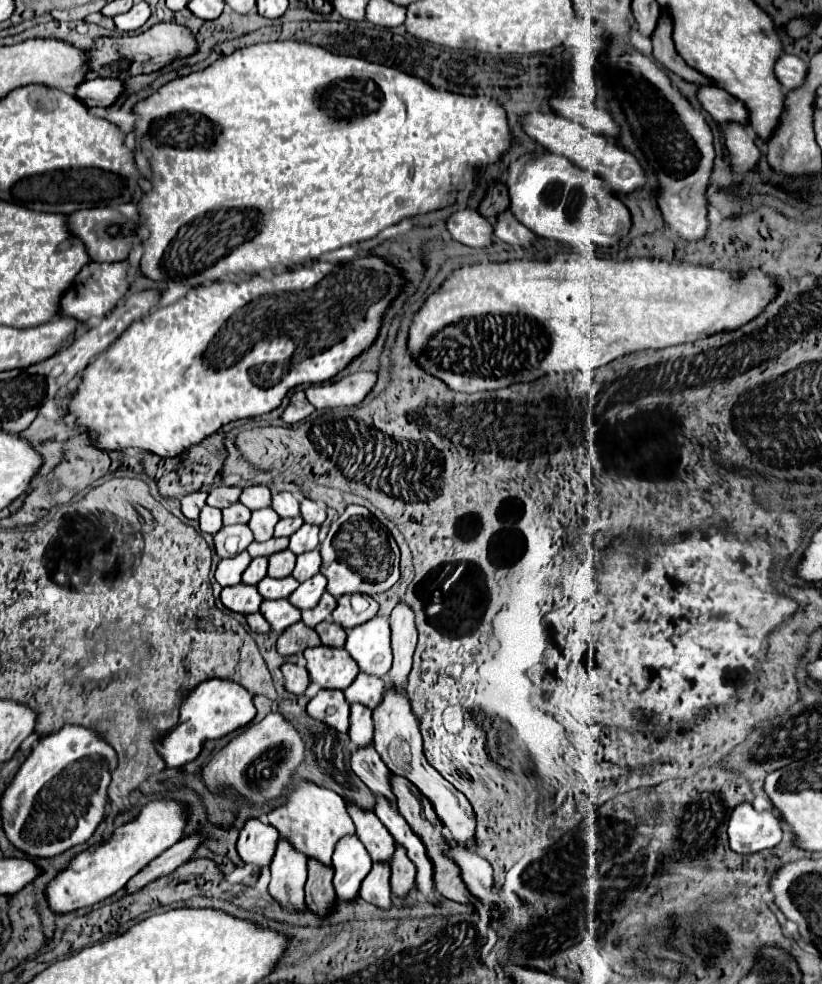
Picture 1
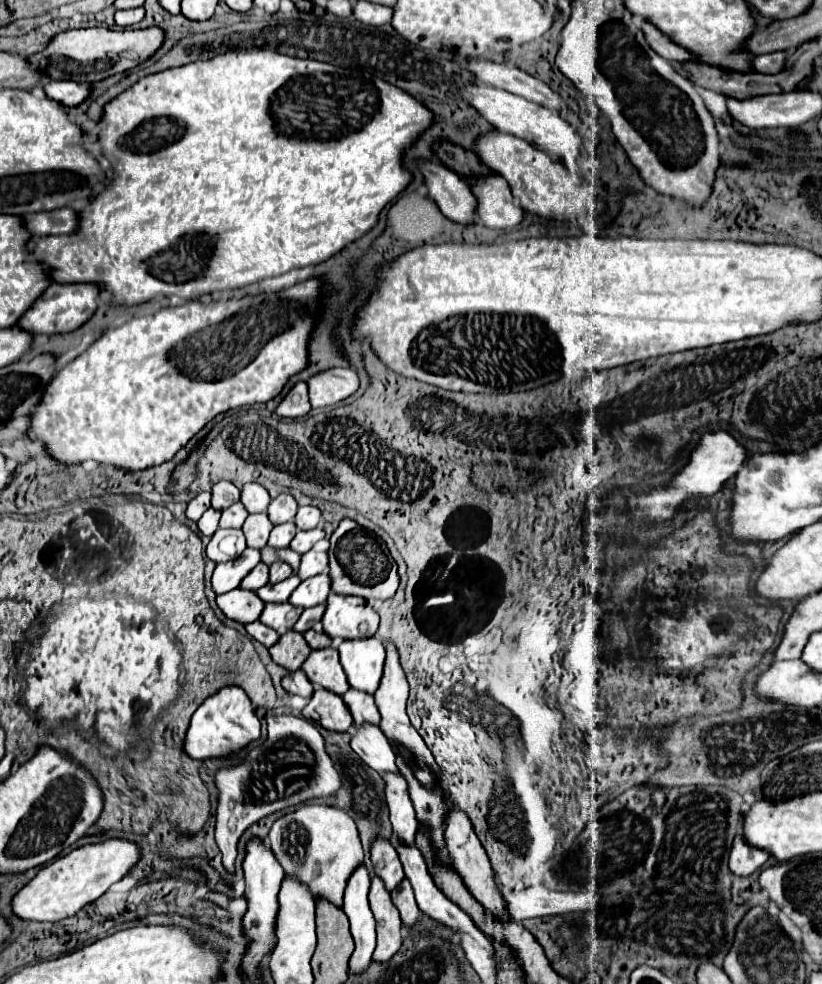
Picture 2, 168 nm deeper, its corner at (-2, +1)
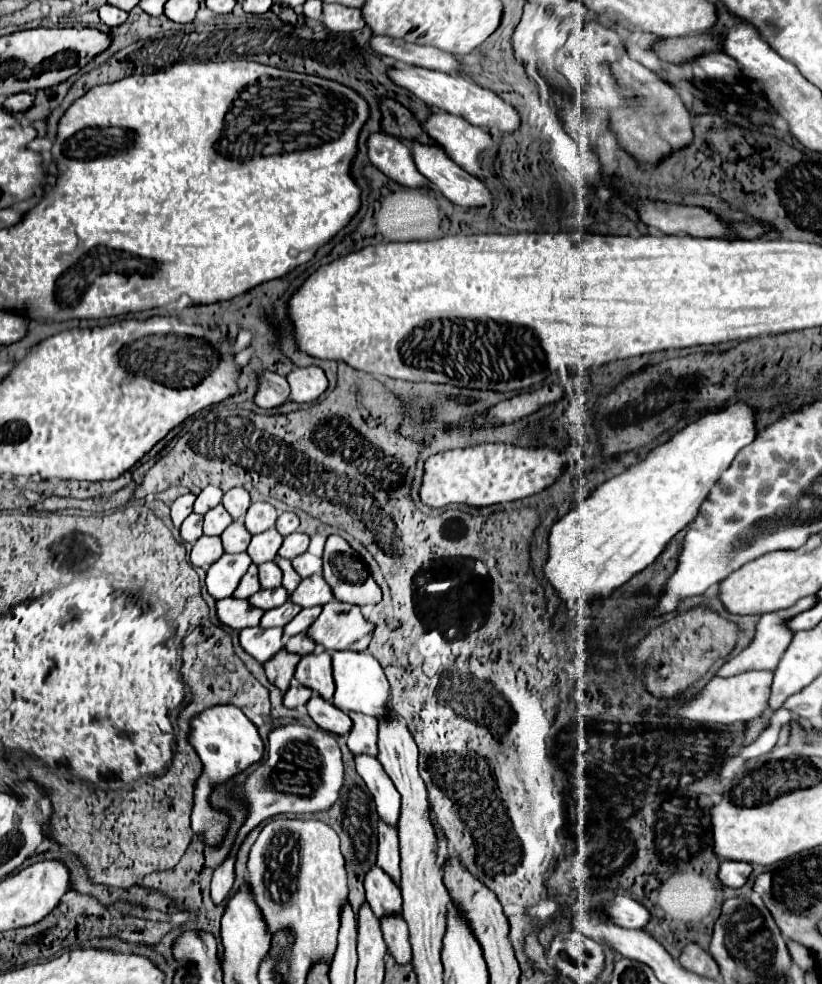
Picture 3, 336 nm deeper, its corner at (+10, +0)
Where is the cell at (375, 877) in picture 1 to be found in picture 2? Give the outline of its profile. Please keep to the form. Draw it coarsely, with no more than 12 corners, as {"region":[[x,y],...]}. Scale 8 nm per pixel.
{"region":[[383,880],[371,882],[377,920],[373,960],[387,962],[401,946],[401,918]]}

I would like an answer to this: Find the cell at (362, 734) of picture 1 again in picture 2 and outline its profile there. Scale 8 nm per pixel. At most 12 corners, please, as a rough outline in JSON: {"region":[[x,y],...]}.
{"region":[[357,726],[351,748],[381,776],[399,772],[377,726]]}

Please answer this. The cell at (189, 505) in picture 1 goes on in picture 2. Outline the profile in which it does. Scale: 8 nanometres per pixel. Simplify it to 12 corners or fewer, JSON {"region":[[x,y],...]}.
{"region":[[211,492],[197,494],[187,504],[187,518],[197,522],[211,506]]}

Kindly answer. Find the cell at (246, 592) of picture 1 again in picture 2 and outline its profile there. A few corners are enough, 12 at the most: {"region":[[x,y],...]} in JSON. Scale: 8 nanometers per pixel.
{"region":[[235,588],[217,596],[227,618],[249,624],[265,602],[251,590]]}

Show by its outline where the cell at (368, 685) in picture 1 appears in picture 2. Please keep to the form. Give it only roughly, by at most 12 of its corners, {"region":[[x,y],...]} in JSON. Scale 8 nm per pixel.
{"region":[[357,690],[343,696],[357,726],[379,724],[373,696]]}

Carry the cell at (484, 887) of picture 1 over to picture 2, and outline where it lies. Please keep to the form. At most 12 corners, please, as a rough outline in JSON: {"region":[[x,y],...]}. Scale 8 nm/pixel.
{"region":[[531,886],[503,896],[513,920],[587,912],[601,904],[589,890]]}

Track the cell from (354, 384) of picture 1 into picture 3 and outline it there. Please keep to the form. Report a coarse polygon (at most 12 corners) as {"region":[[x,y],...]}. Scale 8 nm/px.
{"region":[[321,367],[287,375],[291,401],[313,403],[329,387]]}

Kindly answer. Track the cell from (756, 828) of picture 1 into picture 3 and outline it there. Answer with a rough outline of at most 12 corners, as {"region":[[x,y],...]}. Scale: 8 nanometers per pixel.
{"region":[[723,859],[719,879],[727,887],[743,887],[753,867]]}

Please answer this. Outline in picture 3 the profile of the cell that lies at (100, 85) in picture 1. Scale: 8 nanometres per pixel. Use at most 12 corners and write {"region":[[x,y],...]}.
{"region":[[17,93],[5,101],[5,109],[23,113],[35,103],[33,93]]}

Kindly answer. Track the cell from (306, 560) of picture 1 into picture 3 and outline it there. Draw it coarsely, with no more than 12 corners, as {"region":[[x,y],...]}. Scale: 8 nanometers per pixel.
{"region":[[307,549],[293,559],[295,569],[303,579],[317,569],[315,553]]}

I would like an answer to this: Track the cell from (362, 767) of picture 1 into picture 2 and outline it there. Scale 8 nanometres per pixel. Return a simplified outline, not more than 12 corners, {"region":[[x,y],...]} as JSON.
{"region":[[385,774],[393,836],[415,844],[419,824],[401,774]]}

